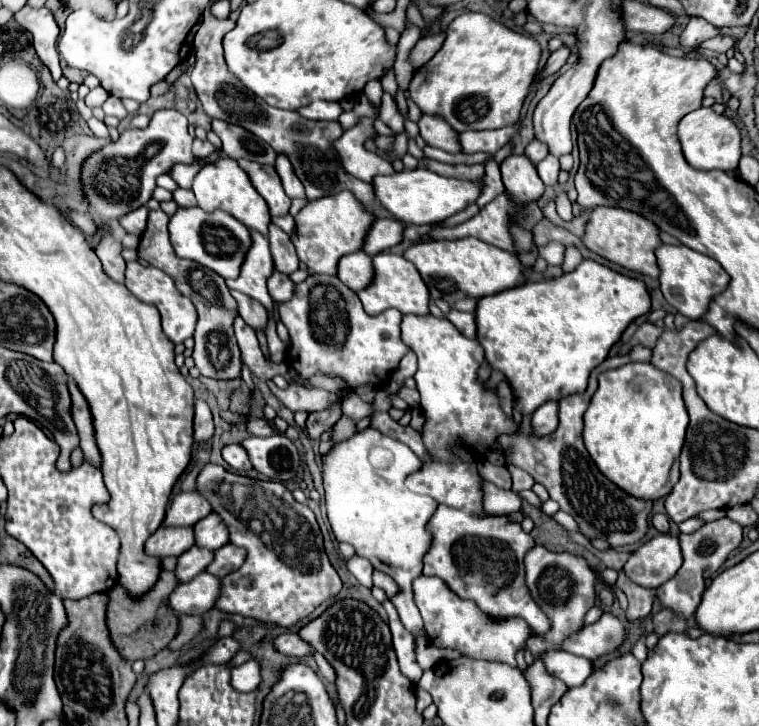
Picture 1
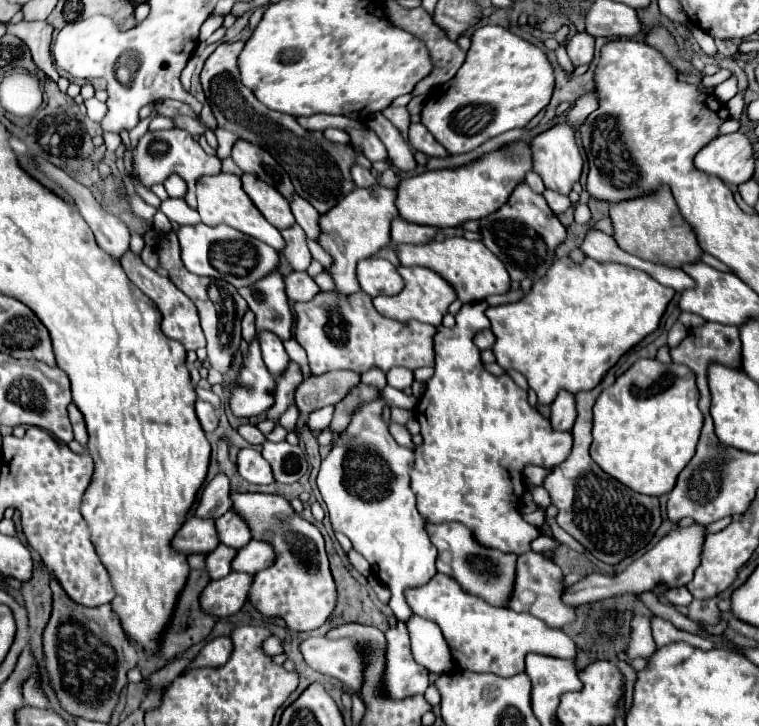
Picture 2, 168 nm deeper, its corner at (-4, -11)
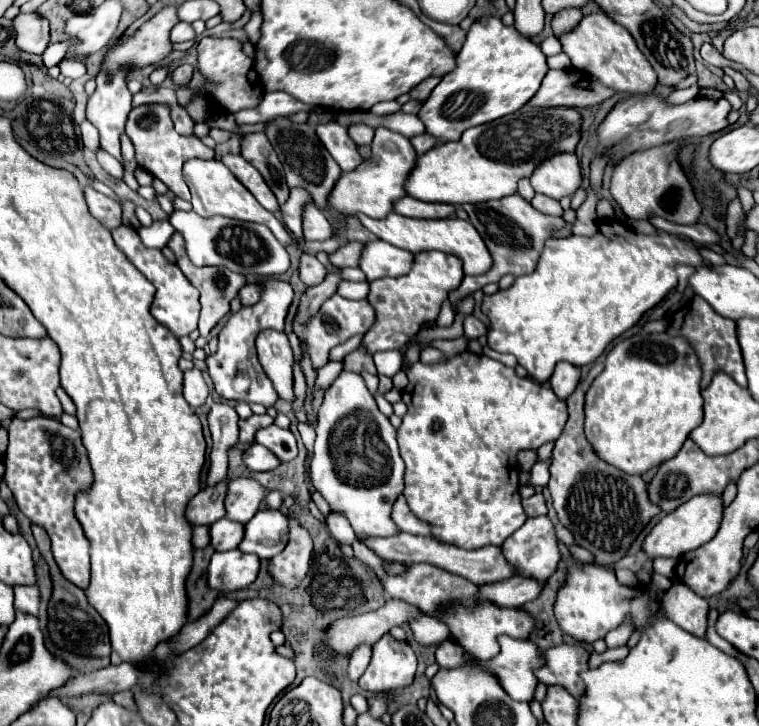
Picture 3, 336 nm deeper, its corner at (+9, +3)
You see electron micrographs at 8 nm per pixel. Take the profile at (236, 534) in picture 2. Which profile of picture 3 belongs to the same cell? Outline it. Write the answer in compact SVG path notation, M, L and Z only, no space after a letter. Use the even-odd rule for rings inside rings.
M235 478L229 484L225 498L227 518L247 524L265 500L265 488L253 478Z

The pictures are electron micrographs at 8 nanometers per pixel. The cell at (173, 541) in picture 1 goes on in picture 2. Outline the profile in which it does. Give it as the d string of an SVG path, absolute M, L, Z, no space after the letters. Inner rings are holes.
M188 518L172 538L172 548L182 554L208 554L218 546L214 520Z

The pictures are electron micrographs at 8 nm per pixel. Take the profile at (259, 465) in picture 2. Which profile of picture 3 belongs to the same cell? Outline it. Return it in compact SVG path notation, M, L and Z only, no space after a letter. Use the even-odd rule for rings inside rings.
M253 444L249 446L249 450L245 450L243 454L243 462L253 470L253 472L265 472L265 470L273 470L281 464L281 460L277 460L277 456L267 450L261 444Z

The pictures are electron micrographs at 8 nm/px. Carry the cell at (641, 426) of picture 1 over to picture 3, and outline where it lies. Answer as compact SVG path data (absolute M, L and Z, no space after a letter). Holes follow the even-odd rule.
M637 334L621 340L605 360L605 370L593 380L585 396L585 434L599 456L633 474L643 474L649 468L673 458L679 452L689 432L703 420L703 398L701 398L701 364L693 346L683 336L661 334Z

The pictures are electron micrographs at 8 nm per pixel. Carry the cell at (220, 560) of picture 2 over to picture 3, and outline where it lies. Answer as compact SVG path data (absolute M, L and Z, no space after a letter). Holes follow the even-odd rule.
M221 518L211 526L211 544L215 550L235 550L241 544L245 526L229 518Z

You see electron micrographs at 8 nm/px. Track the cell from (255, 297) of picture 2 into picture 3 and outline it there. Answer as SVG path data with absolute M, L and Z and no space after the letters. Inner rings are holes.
M269 280L263 284L263 296L253 306L243 306L239 312L231 314L223 330L219 332L219 344L215 354L207 356L207 368L209 376L213 380L213 386L217 394L225 400L235 402L257 402L265 408L271 408L277 402L277 392L273 390L271 380L265 376L255 350L255 338L259 332L271 328L271 330L283 330L285 318L289 312L289 306L293 302L293 288L287 282L281 280Z

